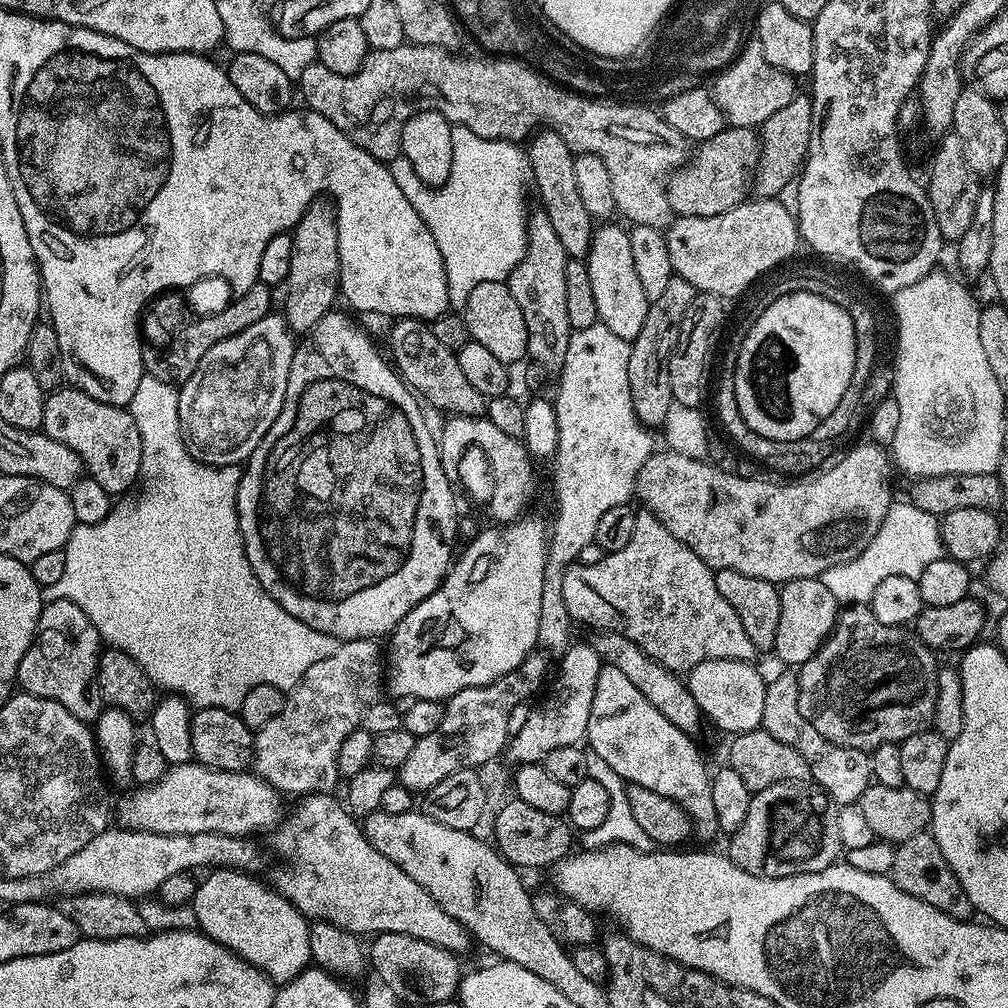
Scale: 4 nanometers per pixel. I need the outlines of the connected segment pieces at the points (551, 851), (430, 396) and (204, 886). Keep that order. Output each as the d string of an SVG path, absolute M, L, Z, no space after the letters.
M509 798L496 812L495 847L509 864L520 870L561 863L567 857L564 855L572 848L572 836L574 837L573 829L564 816L546 814L515 798Z
M400 318L395 321L396 324L388 332L388 348L391 363L397 372L400 373L400 379L408 385L409 389L425 405L433 404L438 411L444 412L448 416L484 416L486 412L486 397L478 394L474 386L470 386L470 381L462 375L462 366L458 366L456 353L446 350L438 338L434 338L434 330L431 323L414 318Z
M213 867L201 884L195 885L191 906L199 931L216 944L226 946L262 970L277 985L288 983L309 967L310 934L307 916L303 916L275 887L255 880L247 871Z

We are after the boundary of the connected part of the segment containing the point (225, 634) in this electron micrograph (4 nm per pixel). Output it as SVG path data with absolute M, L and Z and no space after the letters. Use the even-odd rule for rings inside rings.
M147 374L138 382L138 386L134 389L134 398L130 398L126 407L134 418L134 426L138 428L141 438L140 476L148 485L141 490L137 500L128 500L125 504L113 503L106 518L102 518L98 523L77 523L62 549L66 558L66 566L62 569L62 578L58 578L58 582L54 582L49 588L43 589L42 595L45 601L69 600L74 602L78 606L78 610L82 610L82 614L86 614L86 618L90 618L90 622L94 622L101 641L107 647L117 648L130 654L130 658L134 658L134 662L138 662L138 666L142 666L142 670L146 670L150 682L156 685L157 689L168 694L183 696L192 706L236 710L239 709L240 700L246 694L246 690L250 690L250 686L269 684L281 690L295 688L306 674L306 670L310 666L314 666L314 662L322 662L322 658L330 658L334 641L330 634L322 634L318 630L306 626L306 622L294 618L294 614L282 610L282 606L265 590L262 582L258 582L258 578L246 558L244 539L240 533L238 510L236 509L241 465L227 464L219 468L217 472L217 469L202 463L201 460L193 460L189 457L188 450L184 447L184 439L180 434L180 424L176 421L176 394L177 389L173 385Z

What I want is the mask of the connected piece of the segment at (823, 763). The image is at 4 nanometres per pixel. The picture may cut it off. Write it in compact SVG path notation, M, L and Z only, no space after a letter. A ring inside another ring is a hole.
M784 670L781 676L769 679L764 685L766 698L762 701L762 727L774 734L778 742L786 742L786 746L794 746L798 754L806 761L809 777L828 793L837 806L855 804L861 794L873 783L870 755L862 748L843 748L818 734L806 718L802 718L802 710L798 710L798 690L800 681L791 671Z

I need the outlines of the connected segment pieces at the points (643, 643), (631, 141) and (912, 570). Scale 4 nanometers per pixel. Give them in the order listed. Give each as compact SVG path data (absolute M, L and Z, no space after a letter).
M637 511L634 522L634 534L626 546L617 552L604 554L593 565L582 563L569 564L564 569L562 578L562 595L566 610L571 619L578 625L589 624L592 628L604 628L605 633L616 633L634 642L650 658L654 658L663 668L669 668L677 674L686 674L698 662L707 660L746 660L757 659L756 647L742 630L742 622L738 622L738 614L734 614L734 606L718 594L716 573L709 568L694 550L690 550L653 512Z
M407 42L394 46L394 50L378 50L374 48L369 51L368 57L364 59L359 70L349 76L334 74L334 70L326 70L326 66L322 66L319 62L306 66L306 70L302 70L302 74L298 77L298 92L304 95L304 100L308 103L305 105L307 105L311 111L322 114L322 118L330 118L330 122L334 122L334 126L338 126L338 130L342 130L342 134L346 134L346 138L350 138L358 146L362 146L362 150L369 152L374 159L385 162L391 162L401 155L400 135L402 134L402 126L411 116L415 116L417 112L440 112L442 118L446 118L449 124L462 128L469 128L470 130L474 130L474 134L478 134L482 138L490 138L491 140L524 142L533 135L534 130L543 126L545 129L559 134L566 142L566 146L572 149L573 153L583 154L586 152L595 152L598 158L602 158L602 162L606 162L606 170L610 173L610 187L612 193L614 193L616 212L619 213L619 215L624 215L625 218L628 219L627 223L629 225L641 224L642 226L660 228L669 223L670 209L668 207L668 189L666 187L666 181L670 173L680 167L682 158L689 155L689 145L665 124L663 115L661 115L657 109L655 112L654 109L647 108L644 104L636 104L640 102L615 104L614 101L608 100L609 98L581 96L579 92L570 92L567 88L562 88L552 80L549 80L547 76L540 75L535 68L531 68L528 64L522 63L521 60L513 60L511 58L484 58L488 60L479 60L476 56L452 55L456 54L453 54L446 48L431 48L430 46L410 44Z
M911 502L893 503L889 508L878 534L850 562L826 570L818 578L834 594L834 598L844 606L864 606L871 601L872 592L886 578L905 576L916 580L930 566L945 555L944 543L940 537L940 521L935 516L918 510Z

